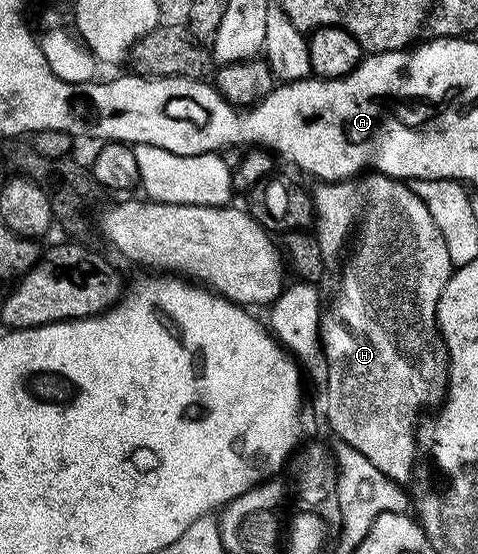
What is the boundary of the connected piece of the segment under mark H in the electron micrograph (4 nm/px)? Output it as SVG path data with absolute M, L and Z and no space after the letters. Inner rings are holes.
M365 172L360 176L345 178L341 182L321 182L312 187L313 217L315 219L315 237L321 253L323 283L323 309L321 311L321 348L325 355L327 366L327 384L323 389L325 395L325 418L329 426L338 434L340 441L346 446L355 448L355 452L363 452L383 476L398 484L413 474L413 465L417 462L419 451L419 419L422 417L421 406L440 407L445 400L445 393L449 387L449 353L445 341L441 339L441 329L437 327L437 305L439 296L443 296L443 288L447 284L449 275L455 267L447 254L443 236L436 228L427 207L419 196L412 192L408 184L399 178L389 178L385 174Z

